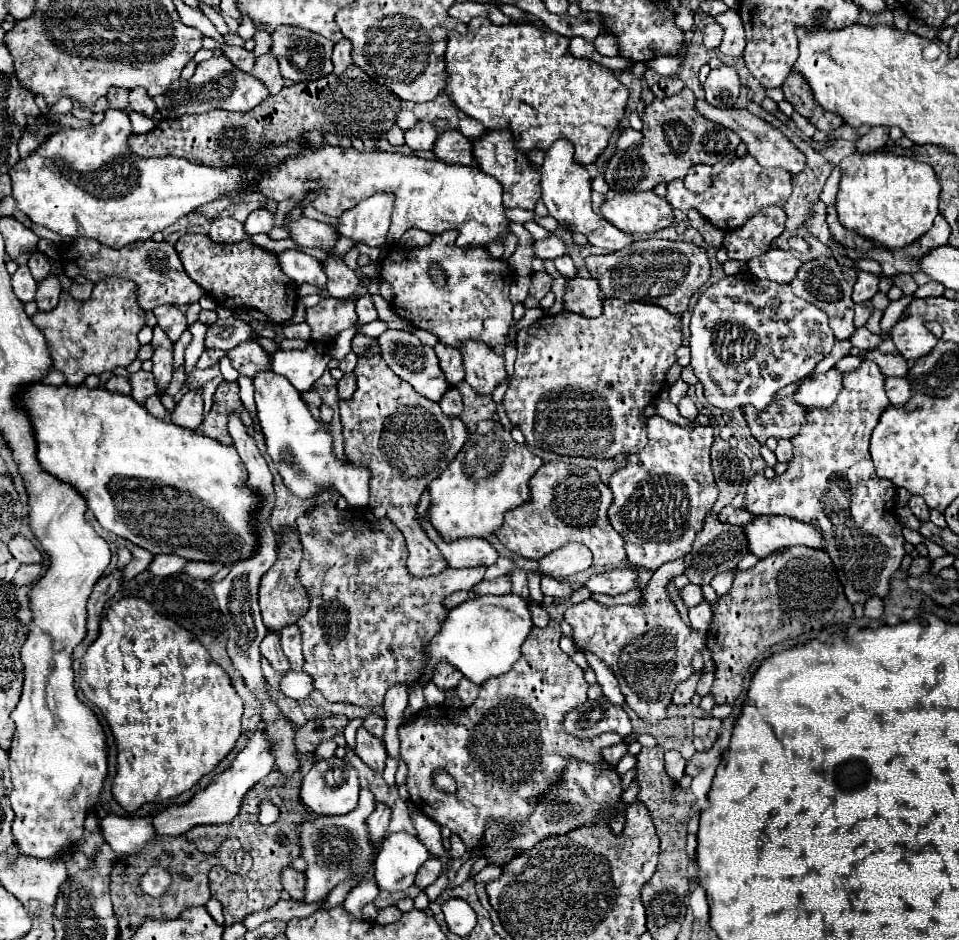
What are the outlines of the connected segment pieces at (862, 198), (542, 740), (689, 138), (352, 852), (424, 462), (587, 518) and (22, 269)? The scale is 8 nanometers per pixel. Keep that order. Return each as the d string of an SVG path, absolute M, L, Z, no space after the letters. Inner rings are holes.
M875 151L875 153L853 153L845 157L839 163L839 167L841 167L841 173L845 175L841 177L841 185L837 193L837 213L839 213L839 221L845 227L857 231L867 239L879 241L881 245L891 249L901 249L913 243L915 239L919 239L923 233L927 233L927 229L931 229L933 219L939 213L937 203L939 203L939 191L941 191L937 175L931 165L917 163L909 157L901 157L889 151Z
M549 621L545 629L535 627L531 631L531 637L527 637L527 641L523 643L523 655L513 665L511 673L491 677L491 681L485 681L479 689L479 697L471 707L433 705L433 707L425 707L409 721L399 725L401 759L407 763L409 769L407 789L411 795L411 803L415 805L417 811L425 813L439 825L449 827L455 835L459 835L469 851L477 849L477 845L483 843L485 825L489 821L521 825L535 811L535 803L547 793L547 789L553 789L555 785L561 783L565 765L571 759L577 759L581 763L601 765L603 763L601 749L623 741L615 733L579 741L577 737L571 737L563 729L561 725L563 713L587 701L587 681L583 677L583 669L577 667L571 661L571 657L561 651L559 639L561 639L561 627L557 621ZM439 767L447 769L457 781L455 795L441 793L433 787L431 775Z
M687 87L665 99L653 99L641 117L643 145L627 151L615 151L605 169L605 179L615 193L651 191L657 183L683 179L689 167L697 163L717 165L731 159L741 139L727 127L713 123L695 111L695 101L687 101Z
M369 789L361 791L361 799L357 809L353 809L347 815L317 815L311 813L307 819L297 827L299 833L299 847L301 857L307 861L305 869L305 895L301 903L319 903L327 897L327 893L341 881L351 879L359 875L361 879L367 879L373 871L373 859L377 855L377 849L371 841L369 829L367 829L367 817L375 811L375 795Z
M381 355L373 357L359 357L354 369L357 377L357 391L355 391L355 419L341 419L343 437L345 437L345 455L351 465L365 465L371 473L371 499L369 507L373 509L375 517L391 519L405 535L409 547L407 569L415 577L429 577L437 575L447 569L445 557L439 553L437 545L425 535L417 521L417 503L421 493L427 485L439 477L443 469L447 469L449 461L459 453L467 439L467 425L459 417L447 417L441 413L439 405L423 395L419 395L407 381L397 377L381 359Z
M545 463L529 481L531 501L505 513L503 525L495 531L497 539L513 553L537 561L545 553L559 549L569 541L583 543L593 553L595 567L613 567L625 561L623 539L607 521L611 489L599 479L593 467L567 463Z
M19 265L19 269L15 271L15 275L13 275L13 291L19 297L19 301L23 301L23 303L33 301L35 291L37 291L37 281L33 279L27 265Z

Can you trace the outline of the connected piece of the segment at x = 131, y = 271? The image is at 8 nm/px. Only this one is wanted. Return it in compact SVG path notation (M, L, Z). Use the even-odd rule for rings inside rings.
M79 237L73 241L73 245L63 247L61 263L63 263L63 271L67 277L83 275L91 281L101 281L107 277L119 277L119 279L133 281L137 285L137 305L145 311L155 309L155 307L165 305L165 303L171 303L171 305L197 303L205 295L201 285L197 285L185 273L175 247L167 241L157 243L153 239L147 239L147 241L131 243L131 245L121 247L121 249L113 249L113 247L107 247L99 241Z

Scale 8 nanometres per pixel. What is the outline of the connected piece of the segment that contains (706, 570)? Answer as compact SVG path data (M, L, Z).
M707 515L705 523L703 523L703 529L695 535L693 549L685 557L685 565L687 565L685 575L695 585L707 585L717 573L733 571L737 567L737 563L749 553L747 545L749 545L747 535L745 535L741 525L723 523L723 521L717 519L717 515Z

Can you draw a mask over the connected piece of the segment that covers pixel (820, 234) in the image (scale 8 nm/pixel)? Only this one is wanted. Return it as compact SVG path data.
M818 201L811 208L811 217L805 222L809 231L822 243L828 245L833 241L833 236L826 223L827 207L822 201Z

